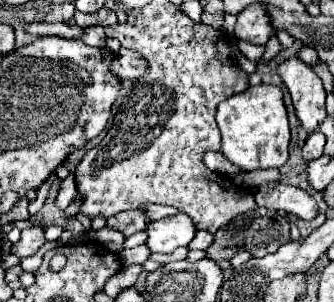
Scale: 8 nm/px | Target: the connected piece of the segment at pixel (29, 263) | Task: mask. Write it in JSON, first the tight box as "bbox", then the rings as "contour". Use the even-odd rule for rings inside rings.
{"bbox":[20,242,54,272],"contour":[[[50,242],[50,244],[44,244],[34,256],[28,256],[28,258],[22,258],[20,260],[20,266],[26,270],[26,272],[34,272],[40,264],[42,264],[42,256],[44,256],[44,252],[46,250],[52,250],[54,248],[54,242]]]}

